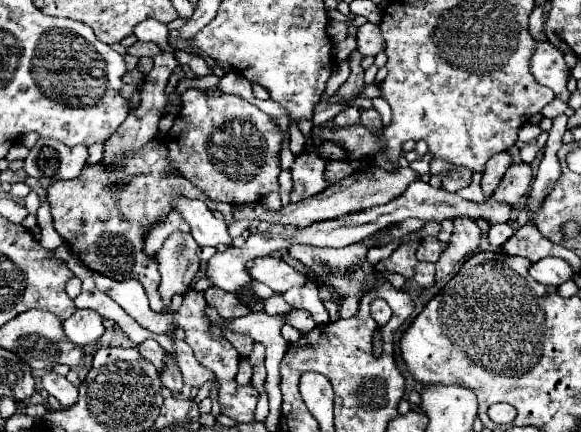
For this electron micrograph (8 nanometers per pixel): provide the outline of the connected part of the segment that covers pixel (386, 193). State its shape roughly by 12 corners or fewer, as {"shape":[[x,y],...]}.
{"shape":[[373,167],[279,211],[247,203],[233,219],[309,227],[385,205],[431,175]]}

